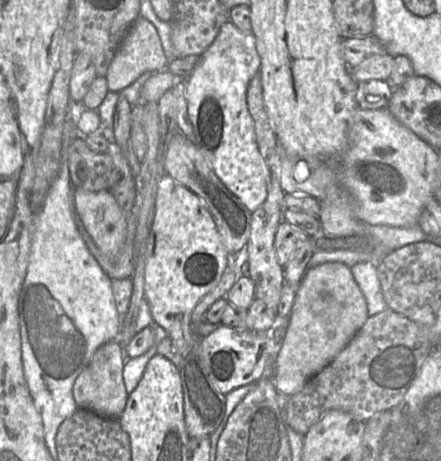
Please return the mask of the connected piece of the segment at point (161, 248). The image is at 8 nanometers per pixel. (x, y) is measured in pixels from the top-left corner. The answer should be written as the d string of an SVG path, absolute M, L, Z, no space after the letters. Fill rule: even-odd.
M165 174L157 185L155 215L147 241L144 265L144 294L149 303L153 324L162 327L172 339L181 357L191 350L194 335L192 312L199 300L219 282L228 265L228 253L212 215L203 201L188 188Z

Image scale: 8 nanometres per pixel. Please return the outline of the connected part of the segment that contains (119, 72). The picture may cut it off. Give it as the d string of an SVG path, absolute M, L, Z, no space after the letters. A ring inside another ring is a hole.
M138 16L122 39L105 76L109 91L120 93L133 84L146 72L158 72L166 69L167 59L160 37L154 25L142 16Z

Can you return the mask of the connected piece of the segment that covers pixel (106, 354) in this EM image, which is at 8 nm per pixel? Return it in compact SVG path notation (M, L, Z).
M119 340L101 345L92 355L87 367L76 378L72 393L78 409L86 409L110 418L119 419L127 403L128 393L123 381L126 354Z

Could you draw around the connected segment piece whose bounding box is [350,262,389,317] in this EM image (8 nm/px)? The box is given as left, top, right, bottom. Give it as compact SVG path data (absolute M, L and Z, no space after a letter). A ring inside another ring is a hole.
M357 263L350 267L350 270L366 299L369 317L389 309L378 279L377 263Z

